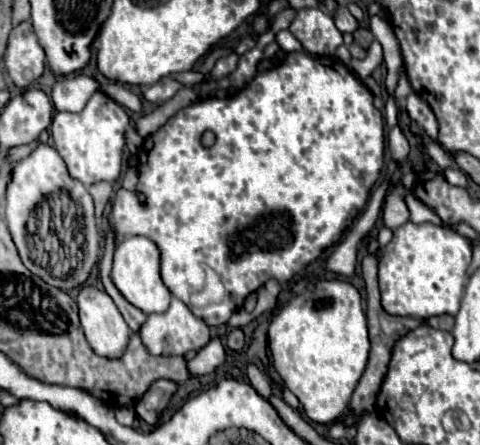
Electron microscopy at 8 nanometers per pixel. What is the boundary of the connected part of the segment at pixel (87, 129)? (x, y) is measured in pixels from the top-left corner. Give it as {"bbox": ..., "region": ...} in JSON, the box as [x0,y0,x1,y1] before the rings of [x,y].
{"bbox":[51,92,129,186],"region":[[[95,92],[81,112],[77,114],[57,112],[51,124],[51,136],[69,174],[75,180],[83,182],[85,186],[91,186],[103,180],[115,182],[119,178],[127,126],[129,126],[129,114],[107,94]]]}

